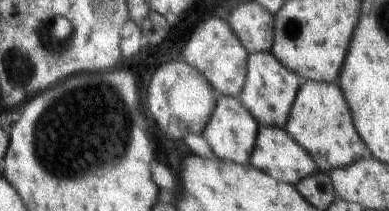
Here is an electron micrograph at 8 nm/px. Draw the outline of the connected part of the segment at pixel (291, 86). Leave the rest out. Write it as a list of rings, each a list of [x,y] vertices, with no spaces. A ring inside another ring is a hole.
[[[271,52],[247,53],[246,82],[239,99],[259,125],[284,129],[301,83],[302,79],[284,68]]]

